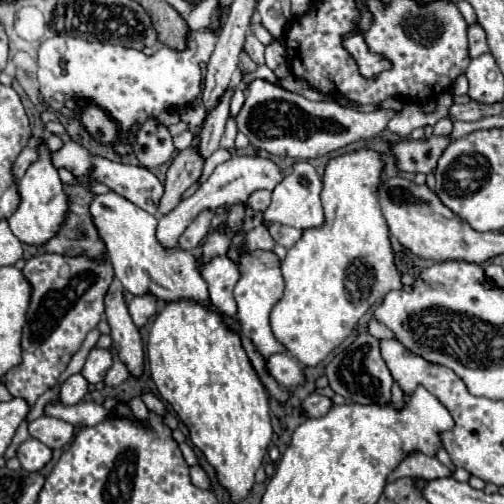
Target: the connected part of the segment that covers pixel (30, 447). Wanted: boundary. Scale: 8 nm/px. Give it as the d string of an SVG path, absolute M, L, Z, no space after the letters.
M29 438L29 440L25 440L19 446L17 456L21 460L23 470L27 470L27 472L39 472L51 460L53 452L43 442L39 442L35 438Z

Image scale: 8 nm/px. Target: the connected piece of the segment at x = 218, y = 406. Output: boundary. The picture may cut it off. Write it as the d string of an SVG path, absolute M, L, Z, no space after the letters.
M187 300L169 302L151 326L147 352L151 376L161 398L171 404L181 422L189 428L189 440L215 468L217 480L229 492L231 502L241 502L249 496L255 484L255 472L263 462L273 436L273 428L269 420L269 396L253 366L249 364L239 336L225 328L221 314L209 312L203 306Z

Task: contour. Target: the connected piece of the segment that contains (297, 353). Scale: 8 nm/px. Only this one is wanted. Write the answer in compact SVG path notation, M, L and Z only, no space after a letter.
M357 150L329 160L323 174L321 192L325 224L321 228L305 230L301 240L287 252L281 264L285 292L283 298L271 310L271 330L275 338L285 346L285 350L307 368L315 368L317 364L321 364L321 360L325 360L325 356L353 332L363 314L375 302L379 302L383 294L387 294L393 288L403 288L393 264L387 222L377 202L377 184L381 168L383 164L379 160L379 154L371 150Z

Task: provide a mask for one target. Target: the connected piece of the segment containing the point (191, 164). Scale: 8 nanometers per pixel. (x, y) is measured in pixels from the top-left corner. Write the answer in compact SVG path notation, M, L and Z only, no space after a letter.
M197 136L187 150L179 152L173 158L173 164L167 170L165 194L163 194L163 198L159 202L159 208L157 208L159 216L169 214L181 202L183 192L201 176L203 158L199 158L199 154L195 152L195 146L197 146Z

